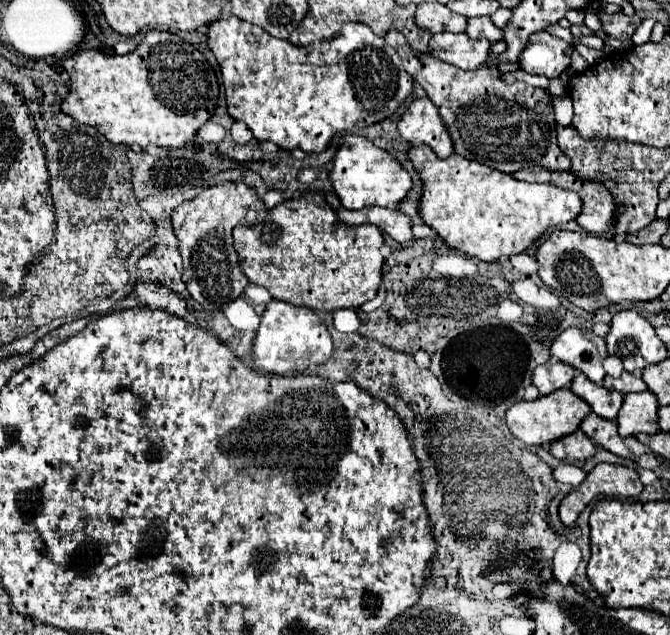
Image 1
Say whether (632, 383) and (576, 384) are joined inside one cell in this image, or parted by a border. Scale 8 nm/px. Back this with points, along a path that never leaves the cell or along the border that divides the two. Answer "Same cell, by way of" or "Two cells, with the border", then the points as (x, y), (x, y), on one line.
Two cells, with the border (602, 384), (607, 389), (620, 391), (622, 394), (624, 394)

